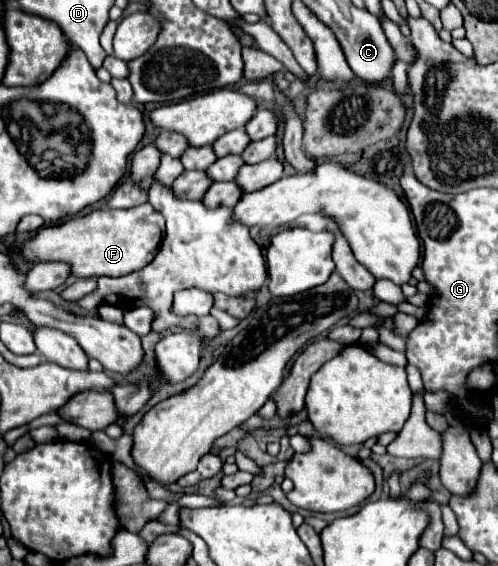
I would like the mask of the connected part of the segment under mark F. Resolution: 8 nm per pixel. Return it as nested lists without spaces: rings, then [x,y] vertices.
[[[148,202],[128,210],[94,210],[88,216],[70,218],[60,226],[42,228],[32,240],[22,246],[20,256],[26,260],[68,262],[72,274],[80,278],[126,276],[150,264],[164,238],[162,214]]]

